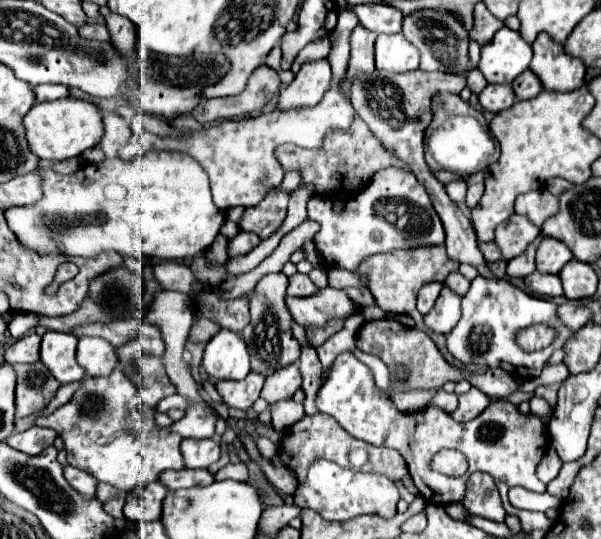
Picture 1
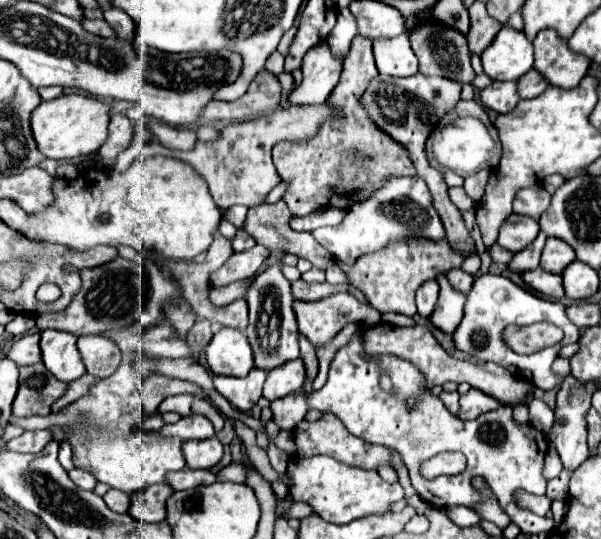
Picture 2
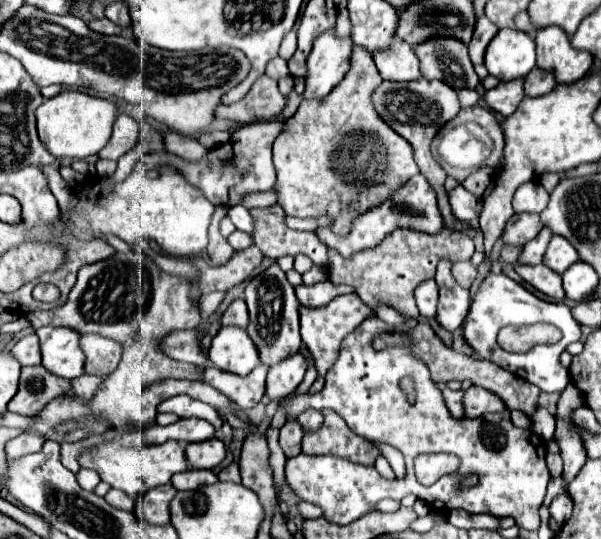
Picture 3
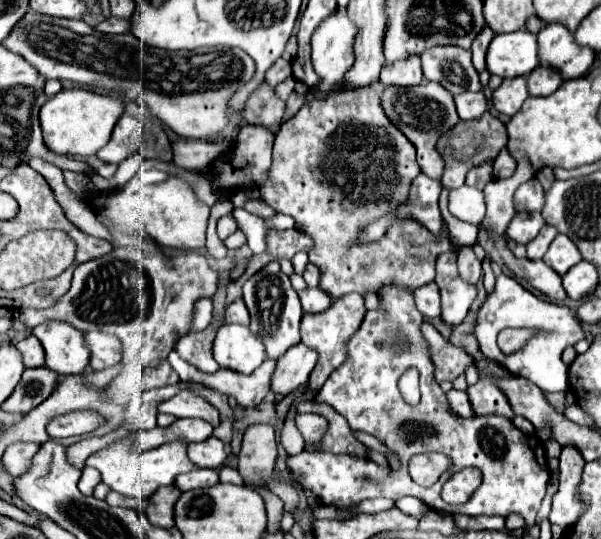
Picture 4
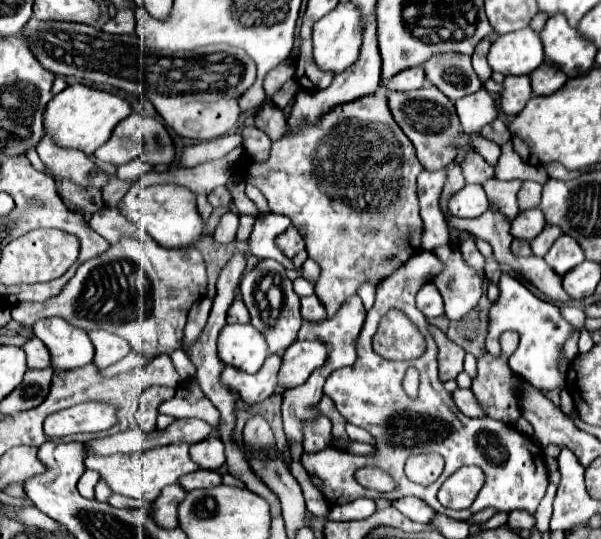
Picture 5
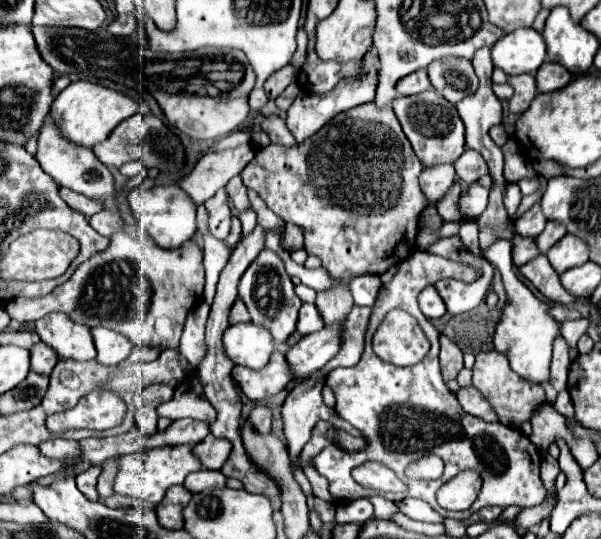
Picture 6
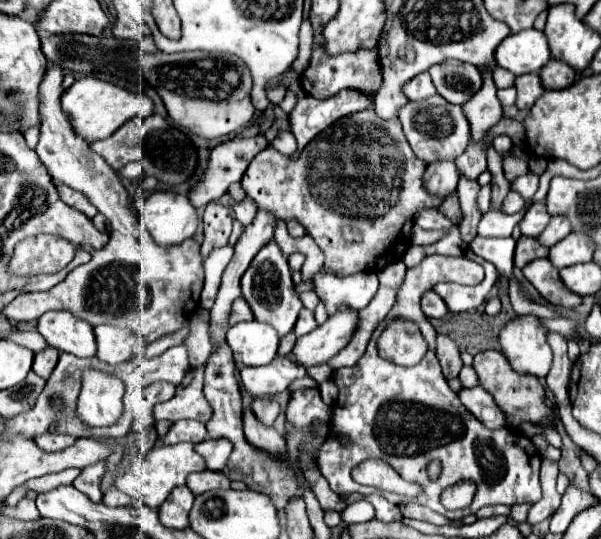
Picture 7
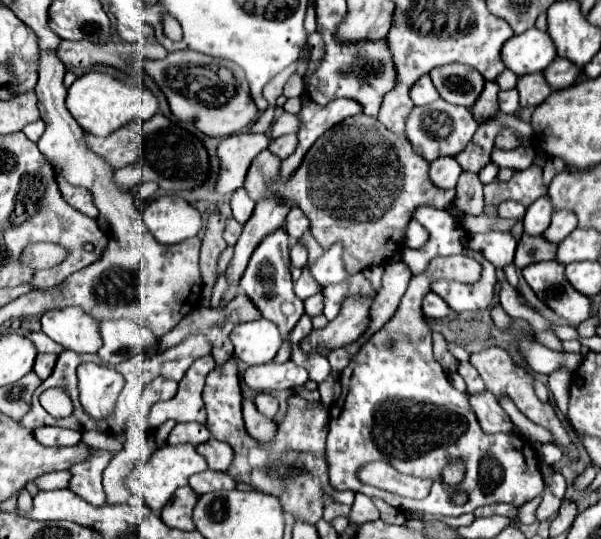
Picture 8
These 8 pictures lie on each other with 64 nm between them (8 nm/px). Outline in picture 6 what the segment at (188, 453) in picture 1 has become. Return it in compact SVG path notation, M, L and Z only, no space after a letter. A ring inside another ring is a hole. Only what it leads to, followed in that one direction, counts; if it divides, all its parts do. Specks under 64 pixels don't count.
M208 434L208 438L204 438L202 442L192 446L194 456L202 462L204 468L208 470L220 470L230 454L230 442L216 438L212 434Z

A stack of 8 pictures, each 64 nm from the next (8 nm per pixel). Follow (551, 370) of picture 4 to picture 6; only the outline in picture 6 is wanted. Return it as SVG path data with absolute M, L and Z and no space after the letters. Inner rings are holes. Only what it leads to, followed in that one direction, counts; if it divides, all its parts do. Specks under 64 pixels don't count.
M496 240L488 252L484 252L484 258L492 262L502 277L504 290L506 290L506 306L502 308L500 320L496 324L494 332L494 350L504 352L510 360L512 370L531 383L543 384L550 381L550 358L552 358L553 342L561 336L561 322L554 316L550 316L550 306L542 300L538 300L514 274L512 268L512 242L508 240Z

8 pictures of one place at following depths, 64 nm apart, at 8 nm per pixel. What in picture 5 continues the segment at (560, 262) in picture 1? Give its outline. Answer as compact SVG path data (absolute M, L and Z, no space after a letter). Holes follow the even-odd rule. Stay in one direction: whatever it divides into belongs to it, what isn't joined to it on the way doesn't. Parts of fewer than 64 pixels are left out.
M562 234L554 244L552 248L548 250L548 254L544 256L546 264L552 266L560 276L564 276L568 270L572 270L574 266L582 264L584 260L584 252L582 248L578 246L578 242L568 236L568 234Z

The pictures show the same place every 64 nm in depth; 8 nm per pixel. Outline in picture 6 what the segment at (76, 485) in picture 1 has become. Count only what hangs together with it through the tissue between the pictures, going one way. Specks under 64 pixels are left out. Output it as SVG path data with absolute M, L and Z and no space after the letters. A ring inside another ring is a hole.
M88 468L86 472L76 476L76 484L78 490L88 498L88 500L98 500L98 492L96 492L96 480L100 476L100 468Z

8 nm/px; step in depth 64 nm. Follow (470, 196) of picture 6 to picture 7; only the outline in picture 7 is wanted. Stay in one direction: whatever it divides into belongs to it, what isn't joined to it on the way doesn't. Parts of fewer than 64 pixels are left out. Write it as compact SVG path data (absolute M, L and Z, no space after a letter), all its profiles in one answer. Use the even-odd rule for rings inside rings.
M482 186L482 188L478 190L476 204L478 204L478 210L480 210L482 214L488 212L488 208L490 208L490 186Z

